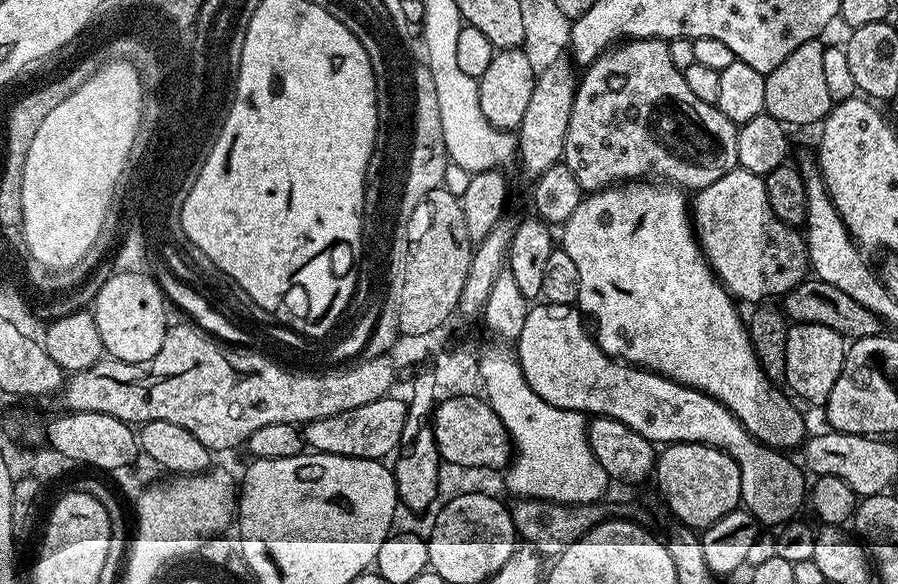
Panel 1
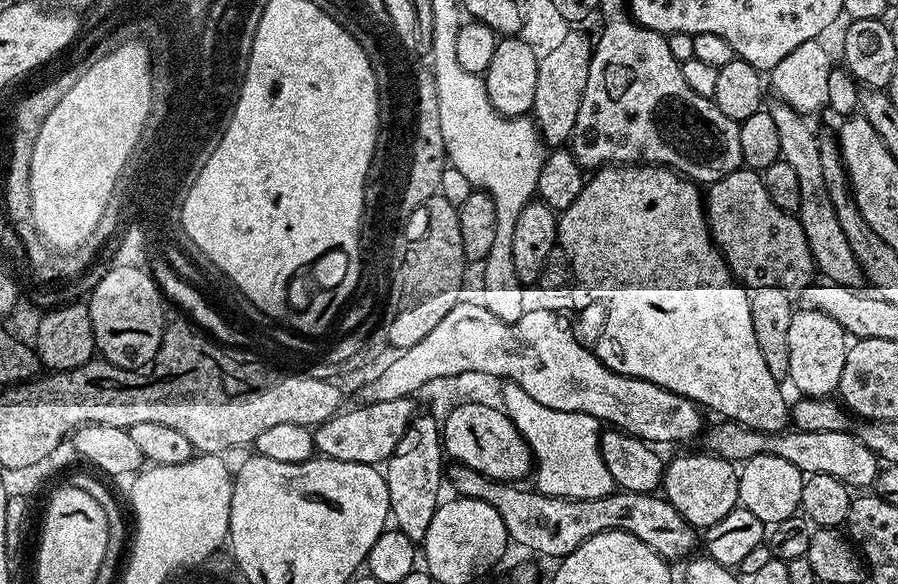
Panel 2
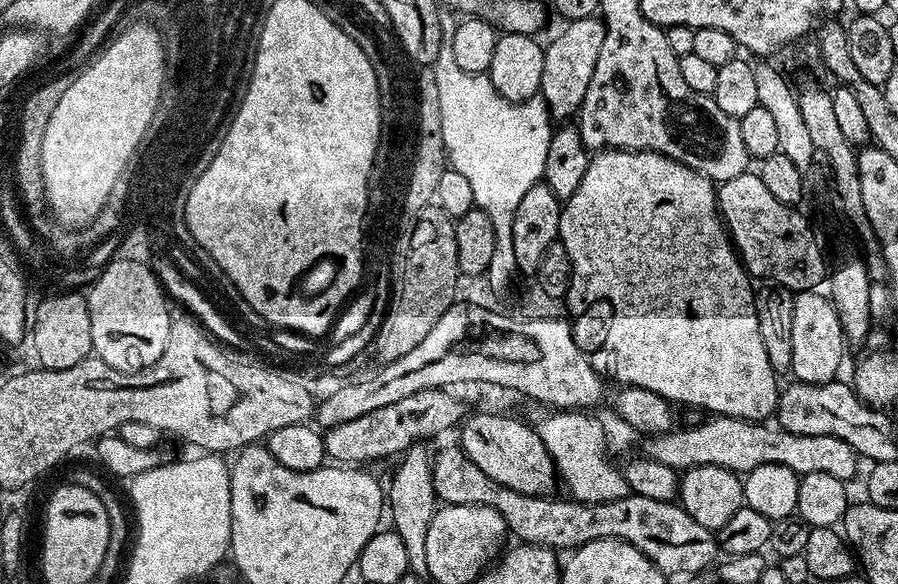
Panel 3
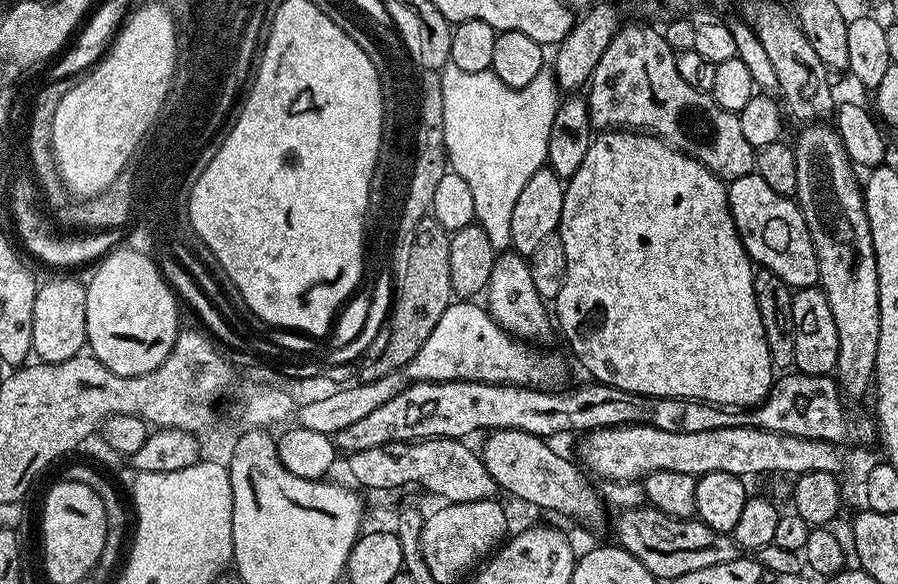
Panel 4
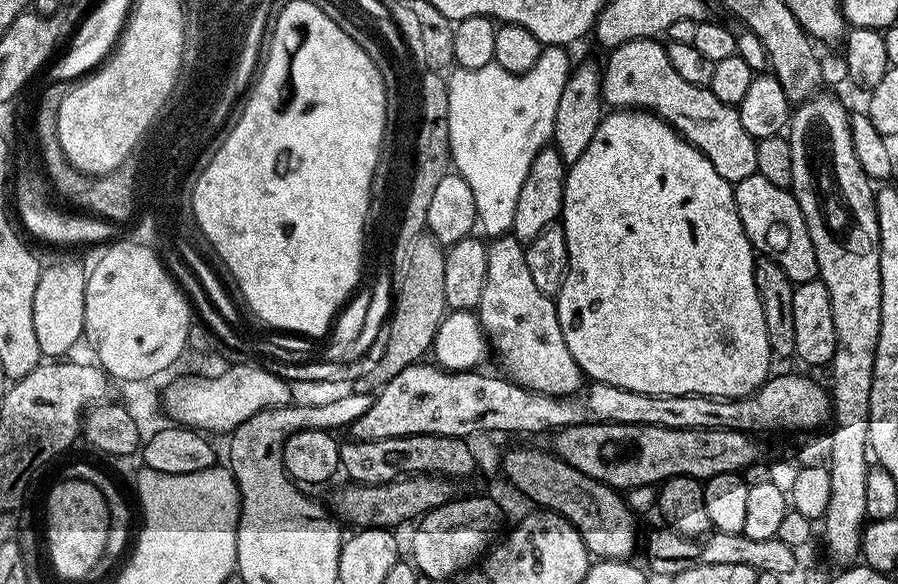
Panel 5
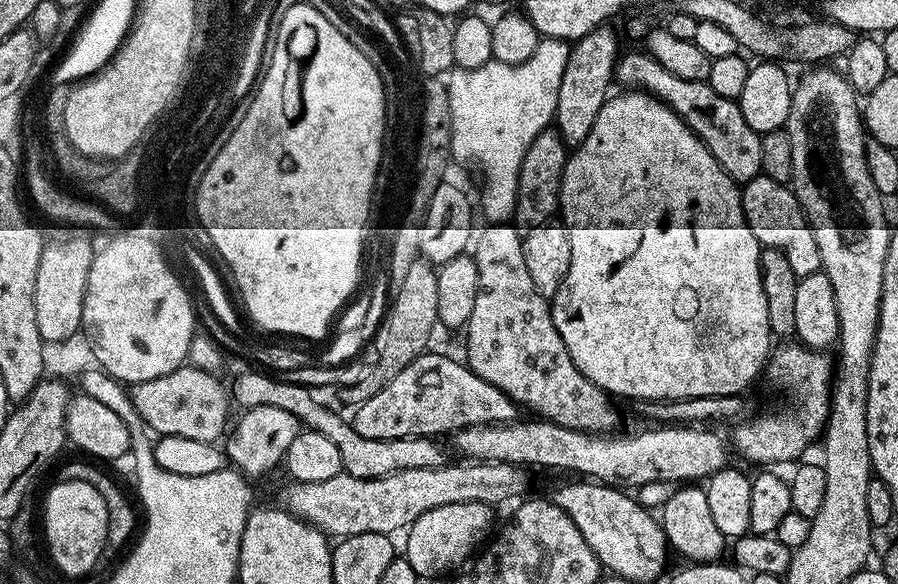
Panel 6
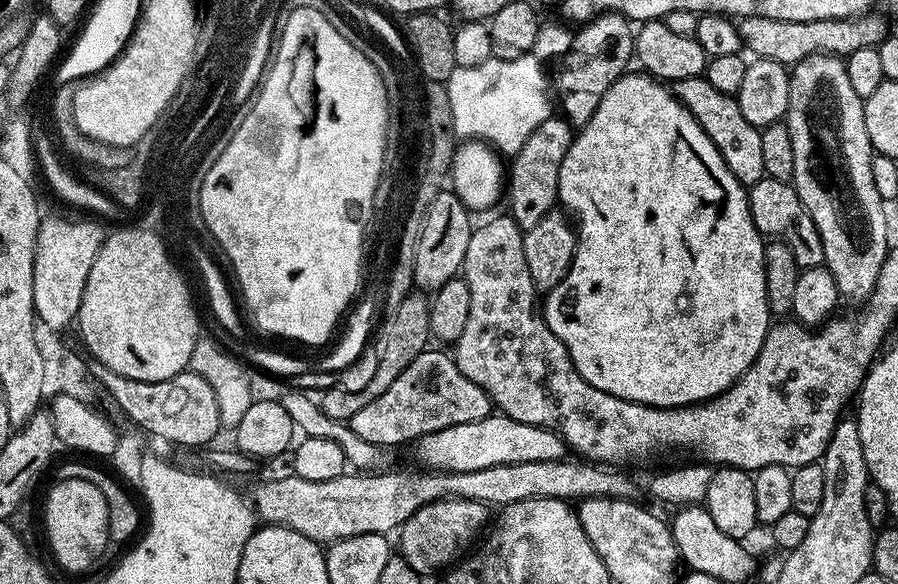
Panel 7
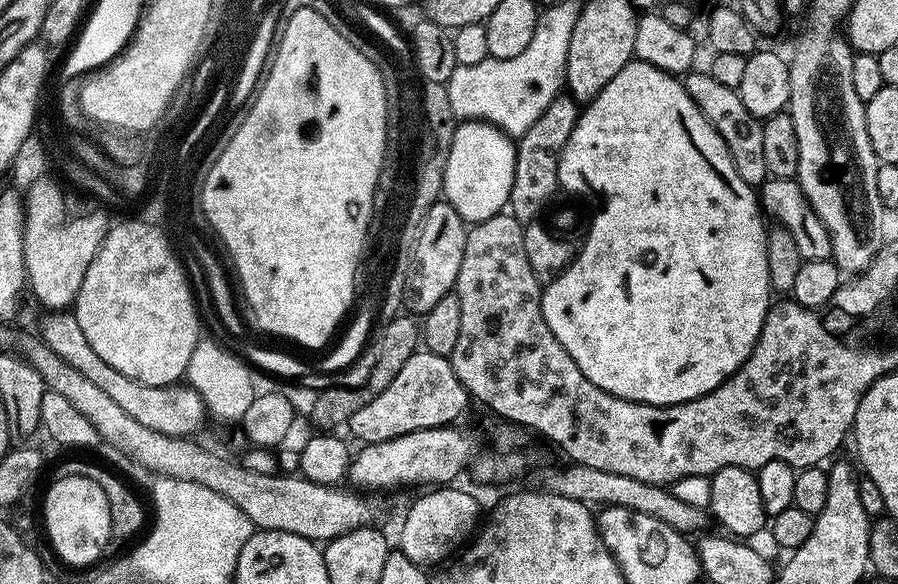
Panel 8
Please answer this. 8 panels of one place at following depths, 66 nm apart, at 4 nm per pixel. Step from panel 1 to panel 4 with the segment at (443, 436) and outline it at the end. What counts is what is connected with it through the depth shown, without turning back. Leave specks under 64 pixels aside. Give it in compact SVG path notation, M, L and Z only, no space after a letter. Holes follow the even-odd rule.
M498 428L489 431L484 438L482 459L501 493L509 492L514 499L533 504L544 512L569 516L588 528L596 528L603 522L606 505L597 485L592 485L593 481L575 463L572 465L562 453L555 452L545 437L526 434L522 430Z

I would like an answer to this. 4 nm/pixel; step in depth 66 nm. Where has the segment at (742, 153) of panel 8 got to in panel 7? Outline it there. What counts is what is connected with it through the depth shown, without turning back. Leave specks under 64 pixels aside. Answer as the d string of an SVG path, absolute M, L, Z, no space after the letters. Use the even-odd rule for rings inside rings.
M703 76L677 80L671 85L671 89L672 93L684 103L686 110L690 110L698 126L706 130L710 142L718 146L718 154L722 154L730 174L734 174L734 178L738 178L740 184L751 186L765 179L766 166L762 155L761 129L746 122L735 96L727 96L714 90L714 86L710 86L710 82Z

